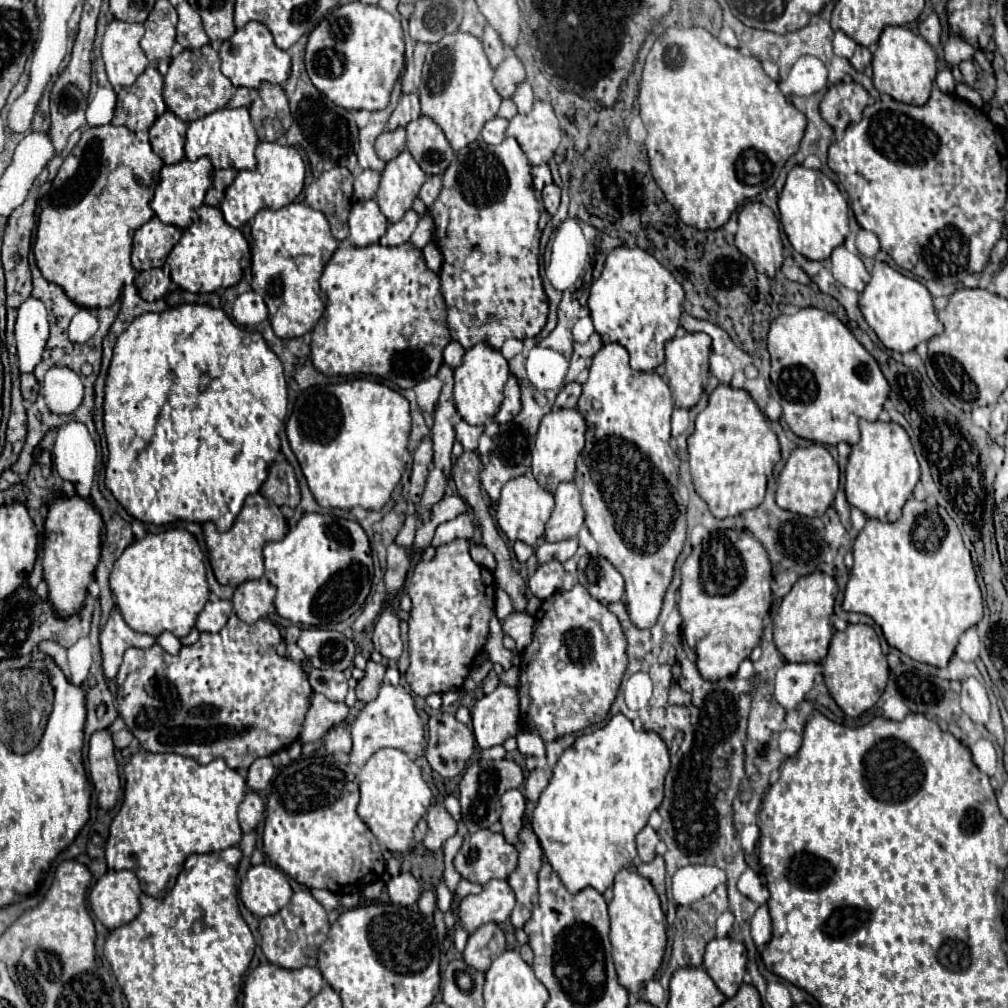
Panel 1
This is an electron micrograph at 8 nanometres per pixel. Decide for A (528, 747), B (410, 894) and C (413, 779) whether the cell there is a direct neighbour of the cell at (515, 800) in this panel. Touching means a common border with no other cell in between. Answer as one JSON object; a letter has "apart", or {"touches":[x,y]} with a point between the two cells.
{"A":"apart","B":"apart","C":"apart"}

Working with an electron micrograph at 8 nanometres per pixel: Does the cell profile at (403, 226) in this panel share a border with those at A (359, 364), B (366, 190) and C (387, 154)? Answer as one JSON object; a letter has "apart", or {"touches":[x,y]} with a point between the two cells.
{"A":{"touches":[393,246]},"B":"apart","C":"apart"}

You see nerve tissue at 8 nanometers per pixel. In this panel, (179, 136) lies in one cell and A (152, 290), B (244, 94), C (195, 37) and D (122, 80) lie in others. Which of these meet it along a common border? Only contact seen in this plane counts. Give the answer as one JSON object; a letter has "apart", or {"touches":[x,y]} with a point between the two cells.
{"A":"apart","B":"apart","C":"apart","D":"apart"}

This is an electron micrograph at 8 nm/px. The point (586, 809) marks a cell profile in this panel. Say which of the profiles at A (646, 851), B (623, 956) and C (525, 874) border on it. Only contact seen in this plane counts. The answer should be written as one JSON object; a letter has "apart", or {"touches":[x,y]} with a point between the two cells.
{"A":{"touches":[636,843]},"B":{"touches":[618,873]},"C":{"touches":[538,842]}}

